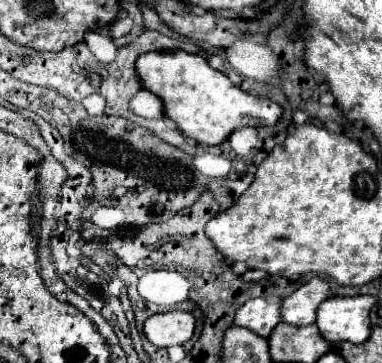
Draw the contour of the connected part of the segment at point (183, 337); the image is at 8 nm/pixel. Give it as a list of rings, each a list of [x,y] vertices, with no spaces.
[[[169,311],[151,315],[145,321],[145,335],[157,347],[183,345],[195,333],[197,321],[189,311]]]

